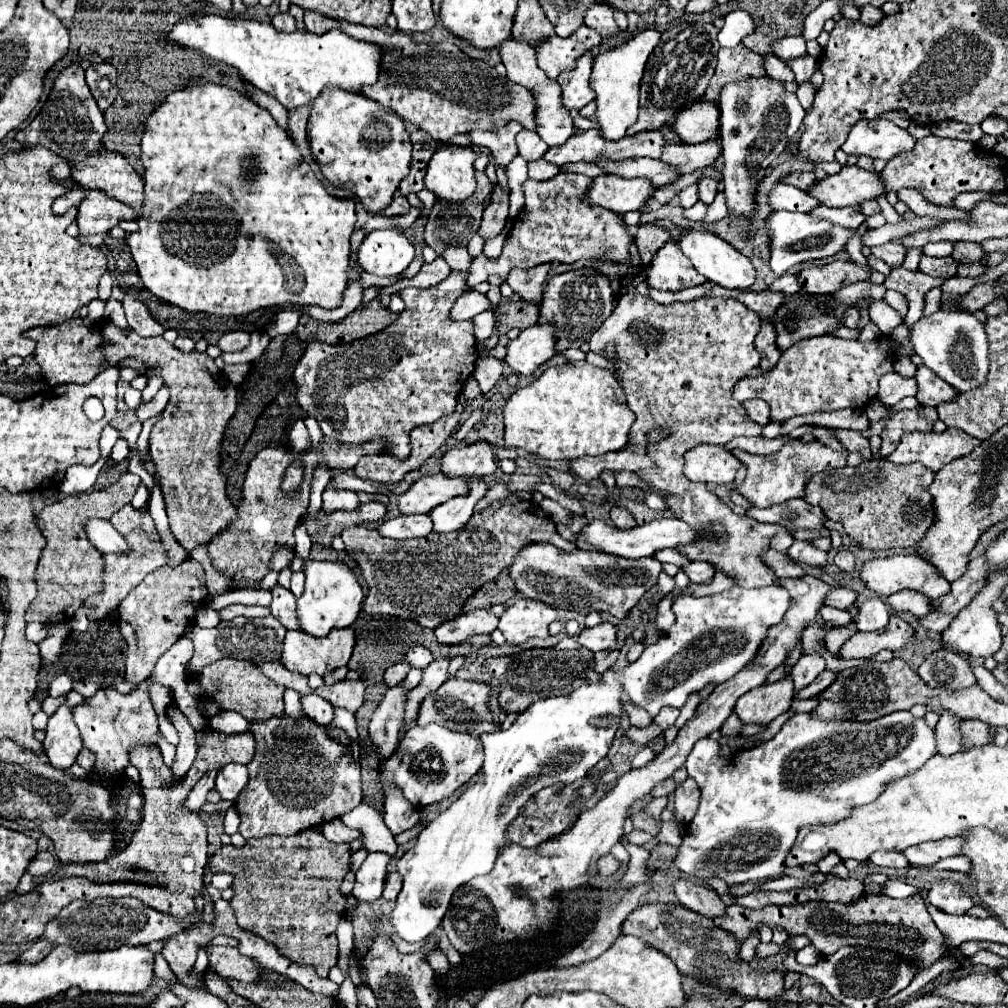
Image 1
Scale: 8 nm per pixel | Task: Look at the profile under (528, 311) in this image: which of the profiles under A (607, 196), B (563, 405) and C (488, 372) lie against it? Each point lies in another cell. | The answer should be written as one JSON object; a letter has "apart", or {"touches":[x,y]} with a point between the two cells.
{"A":"apart","B":"apart","C":"apart"}

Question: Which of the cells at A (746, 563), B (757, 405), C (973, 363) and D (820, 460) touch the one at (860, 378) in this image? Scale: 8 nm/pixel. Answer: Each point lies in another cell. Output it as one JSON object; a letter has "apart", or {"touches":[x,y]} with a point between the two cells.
{"A":{"touches":[733,390]},"B":{"touches":[762,400]},"C":"apart","D":"apart"}

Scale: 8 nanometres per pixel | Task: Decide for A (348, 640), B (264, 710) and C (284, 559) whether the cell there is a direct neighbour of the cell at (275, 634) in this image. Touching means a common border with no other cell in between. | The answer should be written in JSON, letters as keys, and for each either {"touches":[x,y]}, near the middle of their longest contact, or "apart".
{"A":{"touches":[282,645]},"B":{"touches":[219,659]},"C":"apart"}

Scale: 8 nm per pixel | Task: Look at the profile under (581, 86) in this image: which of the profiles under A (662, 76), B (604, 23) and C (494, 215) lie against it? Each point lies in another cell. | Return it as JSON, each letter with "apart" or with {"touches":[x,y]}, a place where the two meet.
{"A":"apart","B":"apart","C":"apart"}

